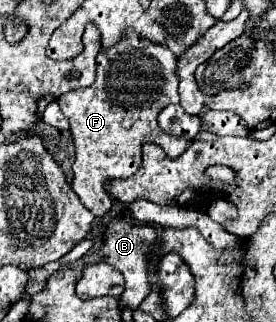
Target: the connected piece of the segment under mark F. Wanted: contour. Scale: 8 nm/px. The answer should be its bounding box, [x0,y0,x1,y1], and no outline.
[57,35,187,217]

